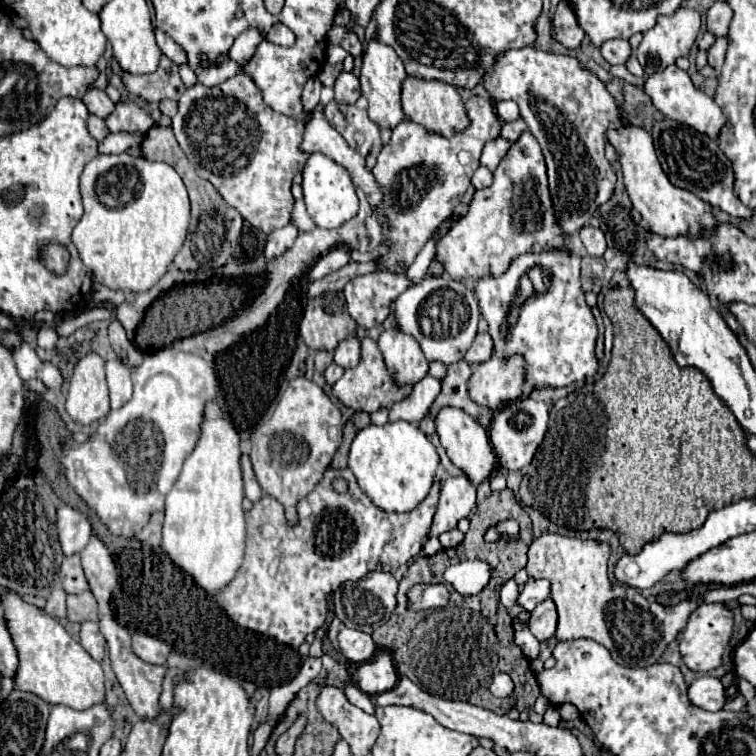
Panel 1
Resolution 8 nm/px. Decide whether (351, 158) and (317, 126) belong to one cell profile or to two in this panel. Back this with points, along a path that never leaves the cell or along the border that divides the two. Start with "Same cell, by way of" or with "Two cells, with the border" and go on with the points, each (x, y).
Same cell, by way of (332, 147)

